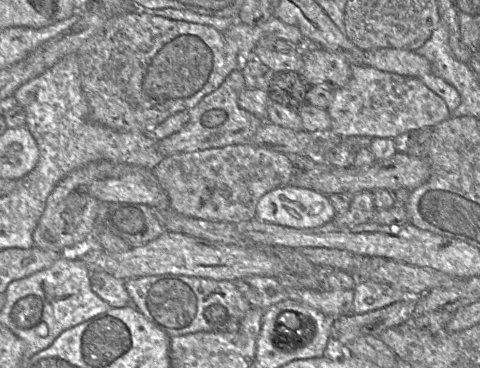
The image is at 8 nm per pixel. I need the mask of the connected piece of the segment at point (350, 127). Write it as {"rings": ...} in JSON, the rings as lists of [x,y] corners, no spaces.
{"rings":[[[351,65],[352,77],[348,84],[333,92],[333,100],[326,109],[331,118],[330,135],[337,139],[348,137],[396,138],[408,131],[433,128],[451,114],[444,100],[431,91],[419,78],[405,77],[364,65]]]}

